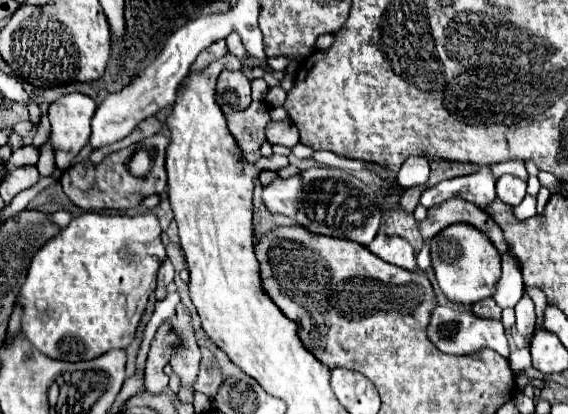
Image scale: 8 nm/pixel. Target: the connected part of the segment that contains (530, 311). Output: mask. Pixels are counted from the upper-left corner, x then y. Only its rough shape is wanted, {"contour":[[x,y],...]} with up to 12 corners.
{"contour":[[524,294],[516,310],[516,330],[528,340],[536,326],[534,302]]}

